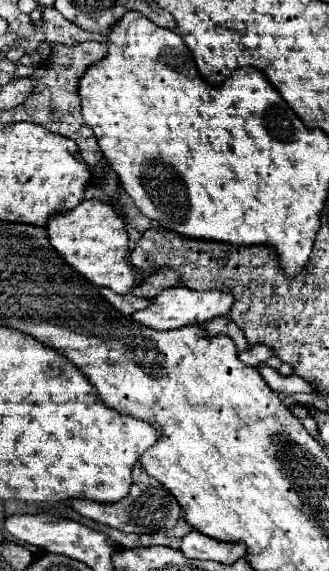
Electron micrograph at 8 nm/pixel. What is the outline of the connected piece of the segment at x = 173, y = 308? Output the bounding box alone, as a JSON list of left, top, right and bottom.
[132,287,232,331]

